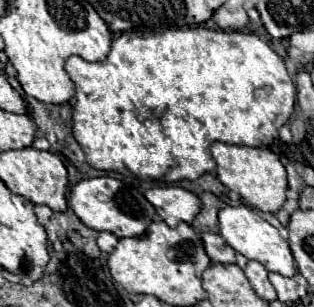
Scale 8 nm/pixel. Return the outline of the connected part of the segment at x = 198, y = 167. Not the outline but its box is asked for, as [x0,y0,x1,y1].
[66,27,296,183]

